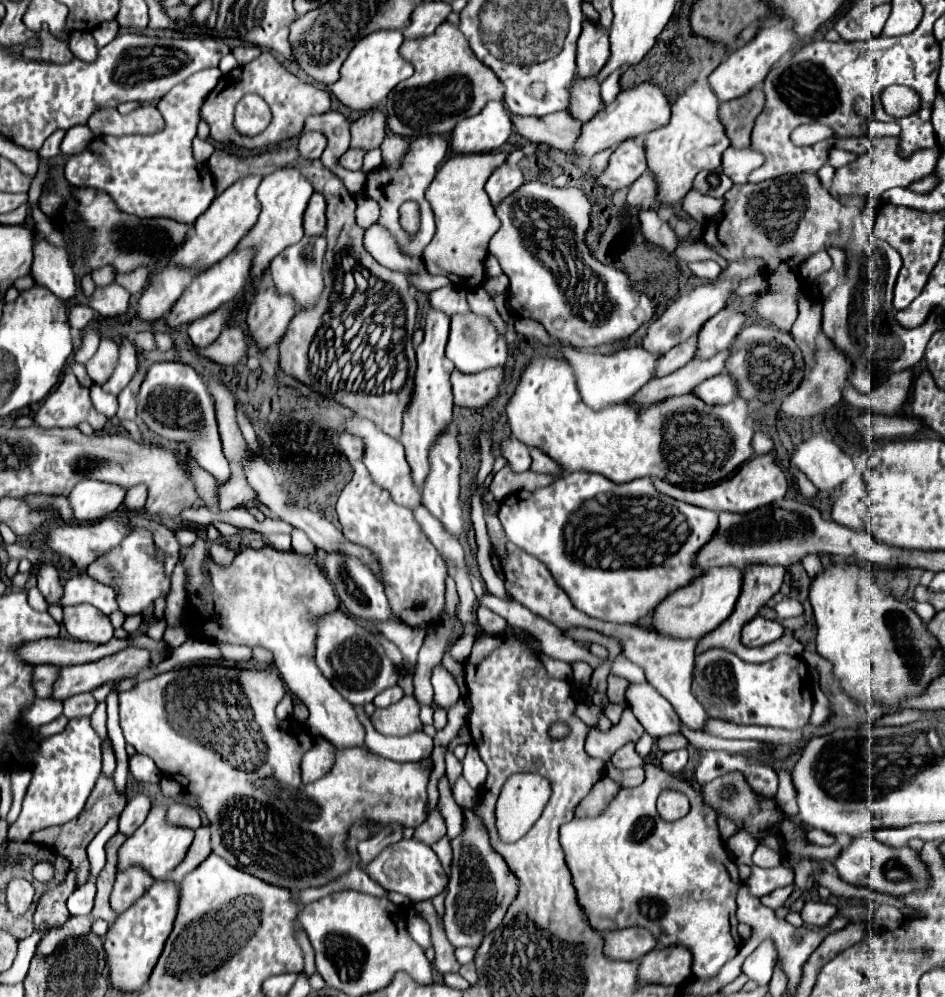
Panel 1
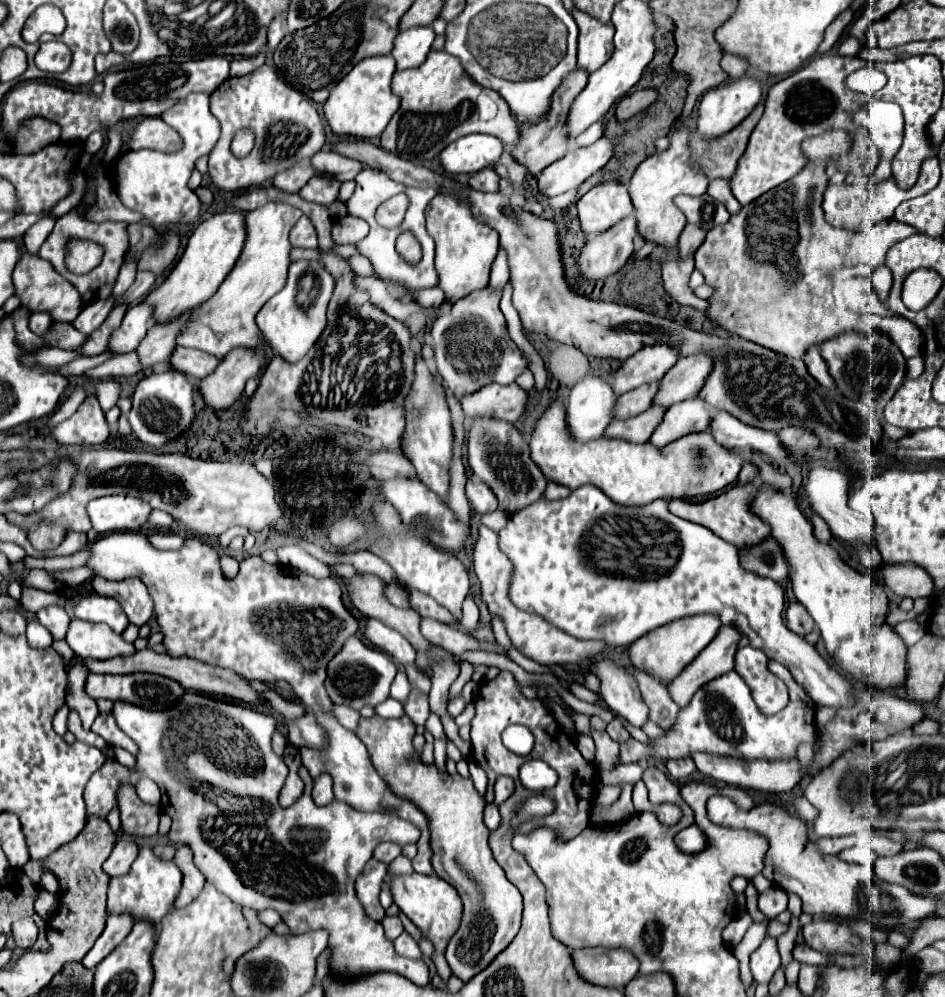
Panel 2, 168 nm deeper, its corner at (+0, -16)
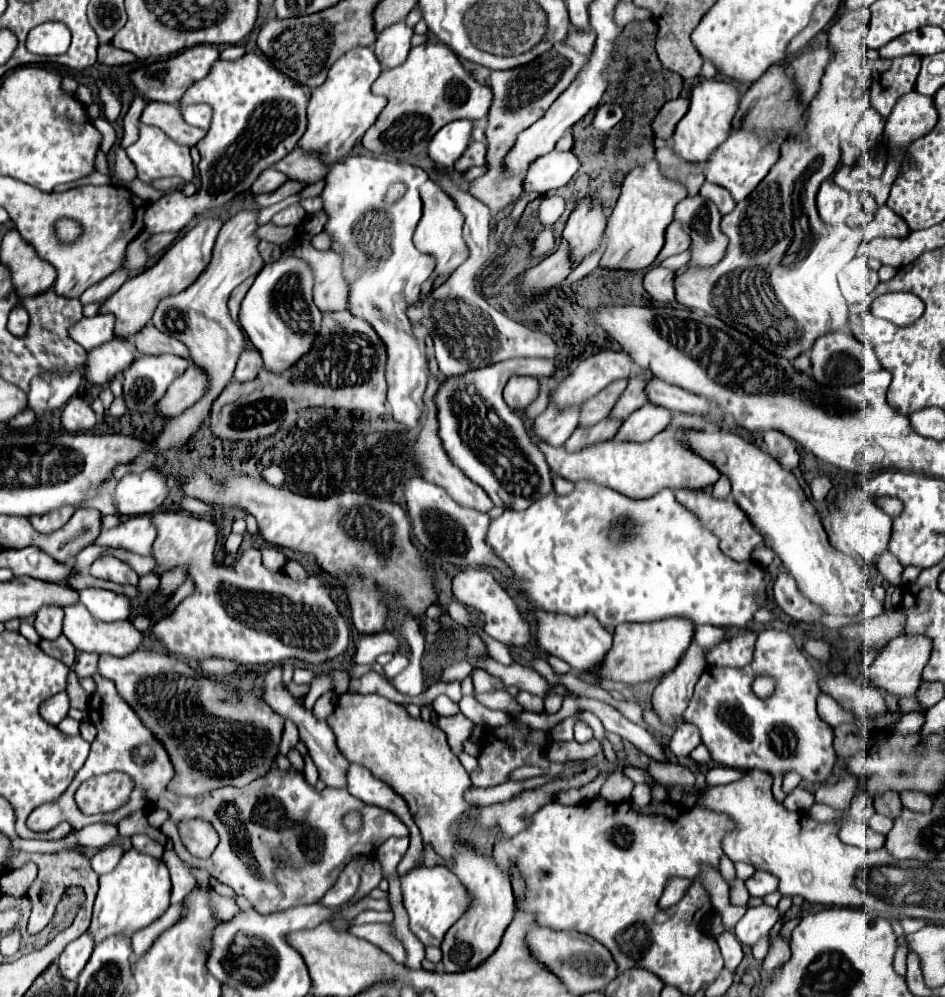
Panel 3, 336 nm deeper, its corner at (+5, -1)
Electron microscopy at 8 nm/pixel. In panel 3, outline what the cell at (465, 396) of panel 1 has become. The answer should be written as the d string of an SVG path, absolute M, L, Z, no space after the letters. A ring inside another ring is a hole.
M511 377L505 385L503 399L509 409L519 411L525 409L539 395L539 379L537 377Z

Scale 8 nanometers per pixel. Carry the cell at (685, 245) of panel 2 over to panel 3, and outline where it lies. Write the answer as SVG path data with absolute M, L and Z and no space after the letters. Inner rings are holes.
M673 221L673 223L665 229L665 245L663 245L663 249L659 251L655 263L663 261L663 259L667 259L667 257L671 257L671 255L675 255L675 253L687 251L687 249L689 249L689 243L691 243L691 241L687 241L687 233L683 233L683 227L679 227L677 221Z

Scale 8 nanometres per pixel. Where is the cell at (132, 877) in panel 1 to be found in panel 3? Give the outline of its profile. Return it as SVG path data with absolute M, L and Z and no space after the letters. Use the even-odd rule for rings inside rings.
M87 933L81 935L77 941L69 943L65 947L65 951L57 957L59 975L67 981L75 981L79 977L79 973L83 971L93 947L95 945L91 945L91 937L87 937Z

